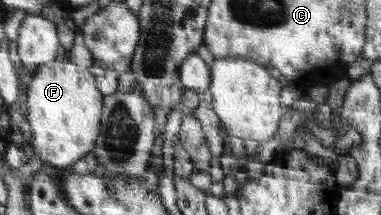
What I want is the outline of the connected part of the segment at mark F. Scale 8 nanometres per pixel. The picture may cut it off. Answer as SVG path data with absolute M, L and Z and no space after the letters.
M55 59L35 69L26 95L24 109L33 135L31 147L41 159L56 167L66 167L95 150L104 103L90 68L78 66L71 60Z

